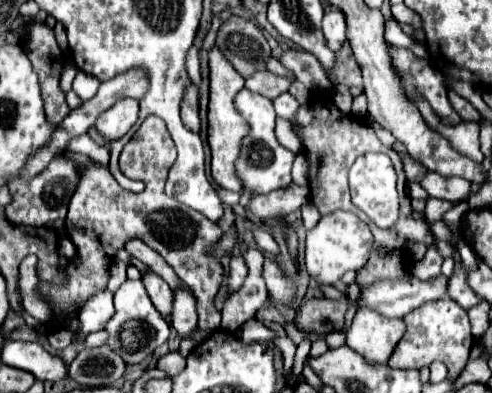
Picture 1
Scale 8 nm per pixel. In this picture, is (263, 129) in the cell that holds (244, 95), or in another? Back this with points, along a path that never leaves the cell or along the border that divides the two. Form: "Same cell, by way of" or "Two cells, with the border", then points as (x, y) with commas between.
Same cell, by way of (258, 122)

